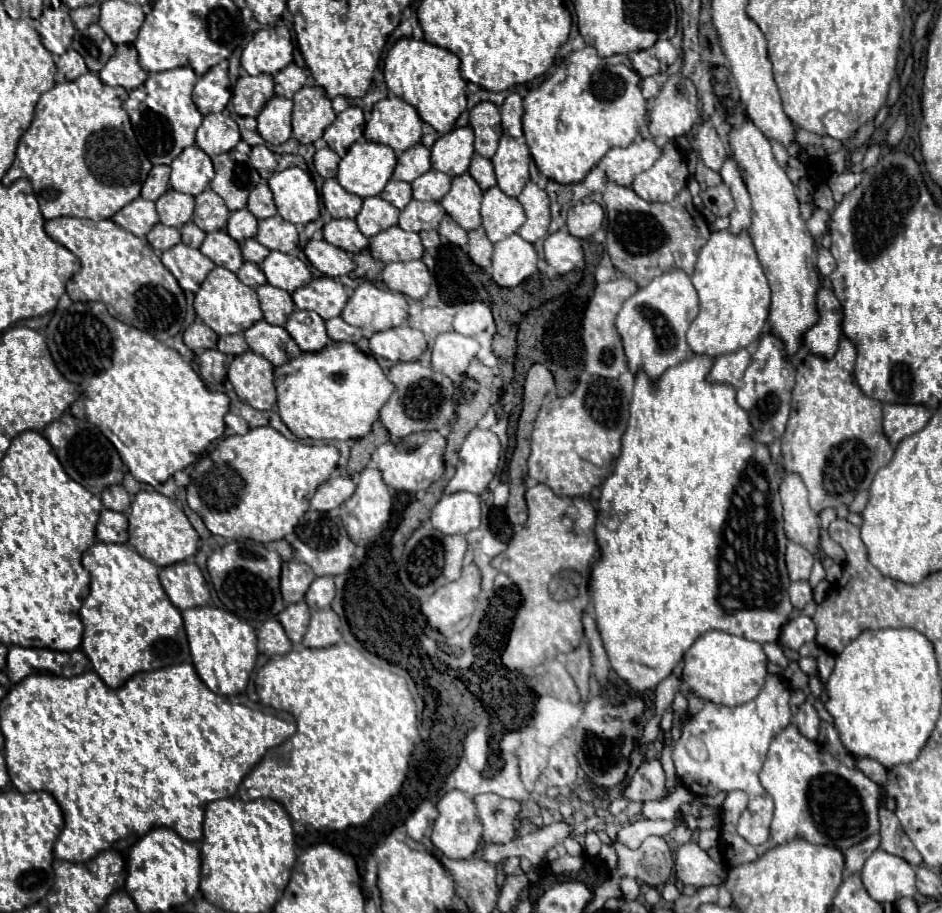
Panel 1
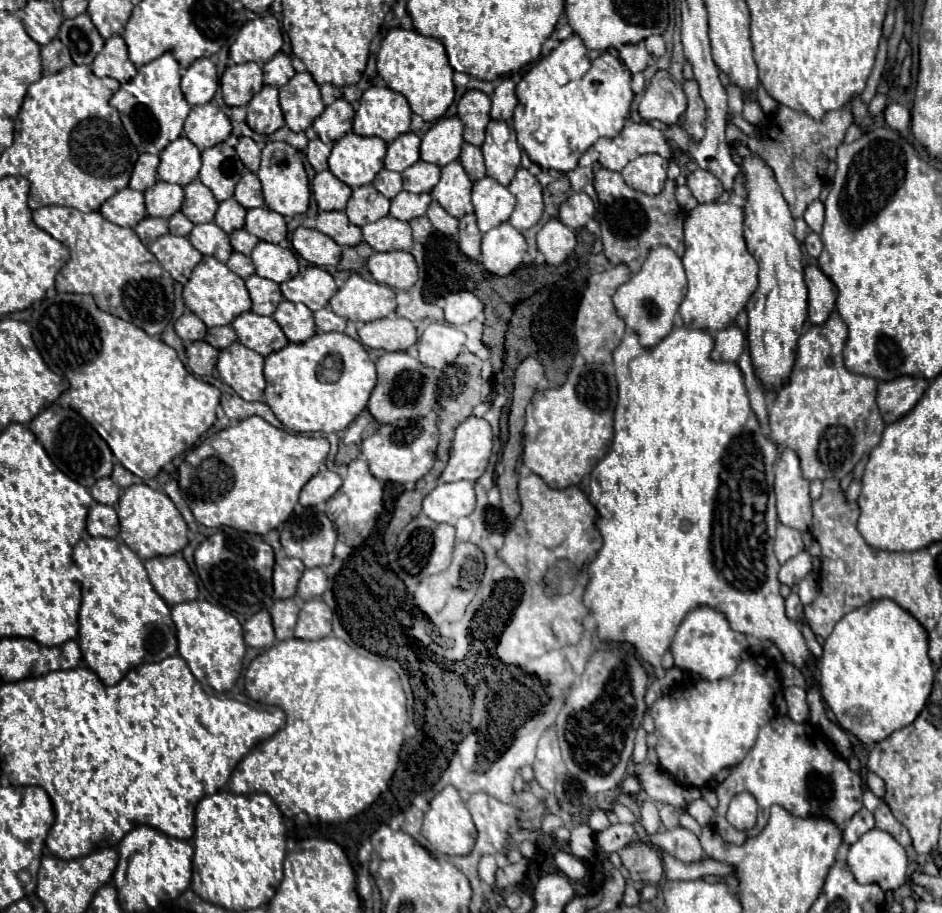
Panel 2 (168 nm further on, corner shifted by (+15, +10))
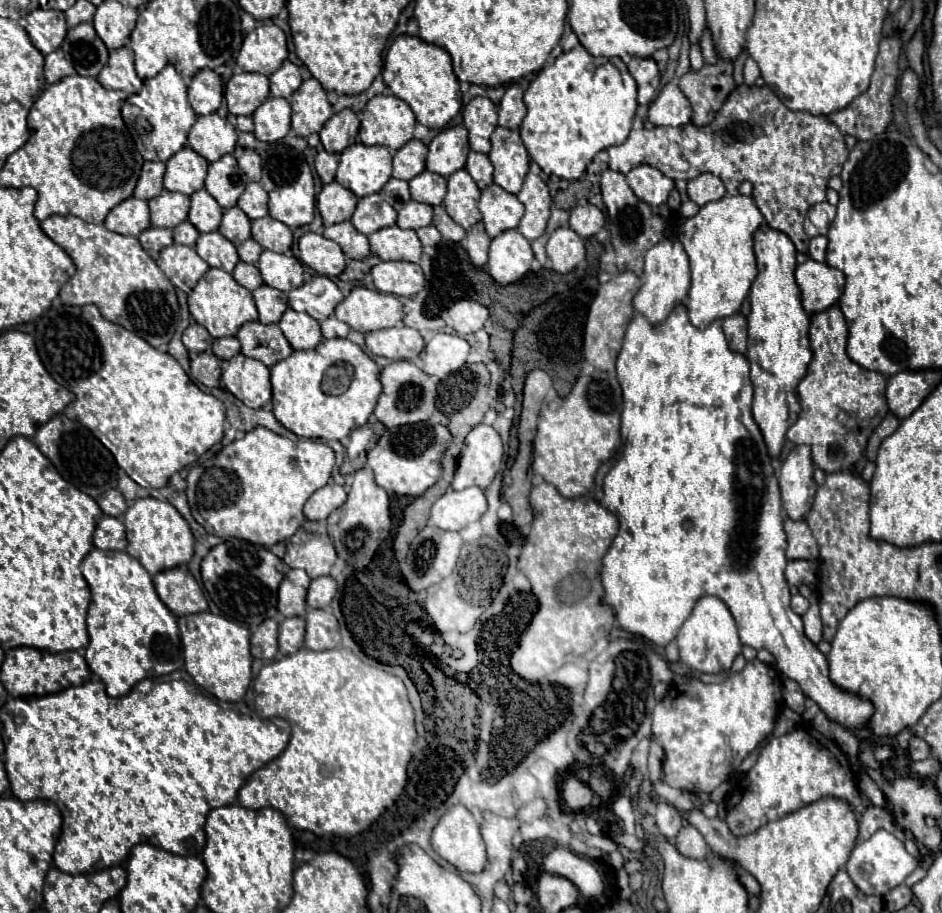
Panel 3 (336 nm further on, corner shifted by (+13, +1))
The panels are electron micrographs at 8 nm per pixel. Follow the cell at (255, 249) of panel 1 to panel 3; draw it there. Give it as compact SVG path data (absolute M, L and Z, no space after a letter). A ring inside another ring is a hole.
M246 239L244 243L238 245L238 257L244 263L256 263L260 253L262 253L262 247L254 239Z

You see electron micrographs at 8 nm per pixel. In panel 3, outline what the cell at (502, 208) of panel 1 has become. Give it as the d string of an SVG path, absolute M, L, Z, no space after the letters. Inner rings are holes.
M496 183L482 191L478 209L482 213L482 221L490 239L500 235L502 231L516 229L524 215L524 205L516 199L516 195L504 191Z

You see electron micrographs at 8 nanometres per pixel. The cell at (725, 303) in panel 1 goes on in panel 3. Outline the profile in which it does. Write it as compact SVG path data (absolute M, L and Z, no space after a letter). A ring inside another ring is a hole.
M726 195L720 201L704 205L698 215L690 217L684 221L680 227L680 243L684 245L688 259L690 259L690 271L692 271L692 285L688 291L686 299L686 309L688 309L688 319L694 327L706 329L712 321L716 319L726 319L734 313L740 311L742 301L746 299L756 275L758 275L758 265L752 249L752 233L764 223L764 217L760 215L758 207L754 205L752 197L744 195Z

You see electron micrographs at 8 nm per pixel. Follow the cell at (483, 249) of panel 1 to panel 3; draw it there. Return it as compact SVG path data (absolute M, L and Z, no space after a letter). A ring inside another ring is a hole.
M482 223L472 225L466 231L466 251L476 267L482 267L488 261L488 247L490 247L490 237L486 235L484 225Z

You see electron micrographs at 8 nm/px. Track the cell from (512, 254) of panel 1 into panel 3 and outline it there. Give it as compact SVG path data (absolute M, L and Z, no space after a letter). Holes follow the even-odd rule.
M516 229L504 231L490 243L490 275L500 285L508 285L518 281L530 271L530 263L534 253L530 249L530 241L522 237Z

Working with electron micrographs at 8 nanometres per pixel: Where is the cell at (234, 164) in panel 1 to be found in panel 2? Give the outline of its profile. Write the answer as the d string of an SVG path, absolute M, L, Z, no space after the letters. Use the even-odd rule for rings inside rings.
M226 142L202 152L200 182L212 190L218 202L234 196L234 186L242 176L244 164L236 156L236 150Z

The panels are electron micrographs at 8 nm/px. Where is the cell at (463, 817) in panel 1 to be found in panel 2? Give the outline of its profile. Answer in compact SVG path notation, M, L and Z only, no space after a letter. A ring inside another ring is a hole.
M446 786L442 792L438 792L432 802L430 810L424 814L424 826L422 834L426 840L442 854L450 856L466 856L472 852L472 846L476 842L476 826L472 822L472 816L466 808L466 802L462 800L460 792L454 786Z

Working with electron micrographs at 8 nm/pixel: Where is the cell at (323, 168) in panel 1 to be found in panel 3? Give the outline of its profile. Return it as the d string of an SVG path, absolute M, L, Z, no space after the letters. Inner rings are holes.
M322 147L318 149L314 167L316 167L316 173L320 175L322 183L332 183L332 181L334 181L338 161L340 161L340 155L338 155L338 153L326 153Z

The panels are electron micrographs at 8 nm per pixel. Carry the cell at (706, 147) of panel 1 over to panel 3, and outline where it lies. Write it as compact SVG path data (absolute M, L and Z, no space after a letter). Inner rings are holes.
M718 59L716 65L704 65L696 73L686 73L678 81L682 93L692 105L692 123L708 125L726 97L736 89L732 79L732 65Z

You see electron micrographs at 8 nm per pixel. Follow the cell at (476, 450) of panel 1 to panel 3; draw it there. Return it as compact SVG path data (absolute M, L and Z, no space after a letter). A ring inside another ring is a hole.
M476 425L466 435L452 489L466 489L472 485L486 489L500 469L502 455L500 435L490 425Z

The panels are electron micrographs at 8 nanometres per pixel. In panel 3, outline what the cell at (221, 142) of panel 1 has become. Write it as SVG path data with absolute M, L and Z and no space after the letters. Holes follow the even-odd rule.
M216 113L202 115L196 119L188 133L190 147L202 155L206 161L216 161L226 153L232 153L238 141L236 131L232 133L232 127L226 119L218 117Z

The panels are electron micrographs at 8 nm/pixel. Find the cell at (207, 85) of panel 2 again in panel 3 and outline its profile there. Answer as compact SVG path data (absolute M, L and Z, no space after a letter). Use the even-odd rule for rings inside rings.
M212 69L196 73L188 85L188 101L196 115L210 115L222 103L222 79Z

